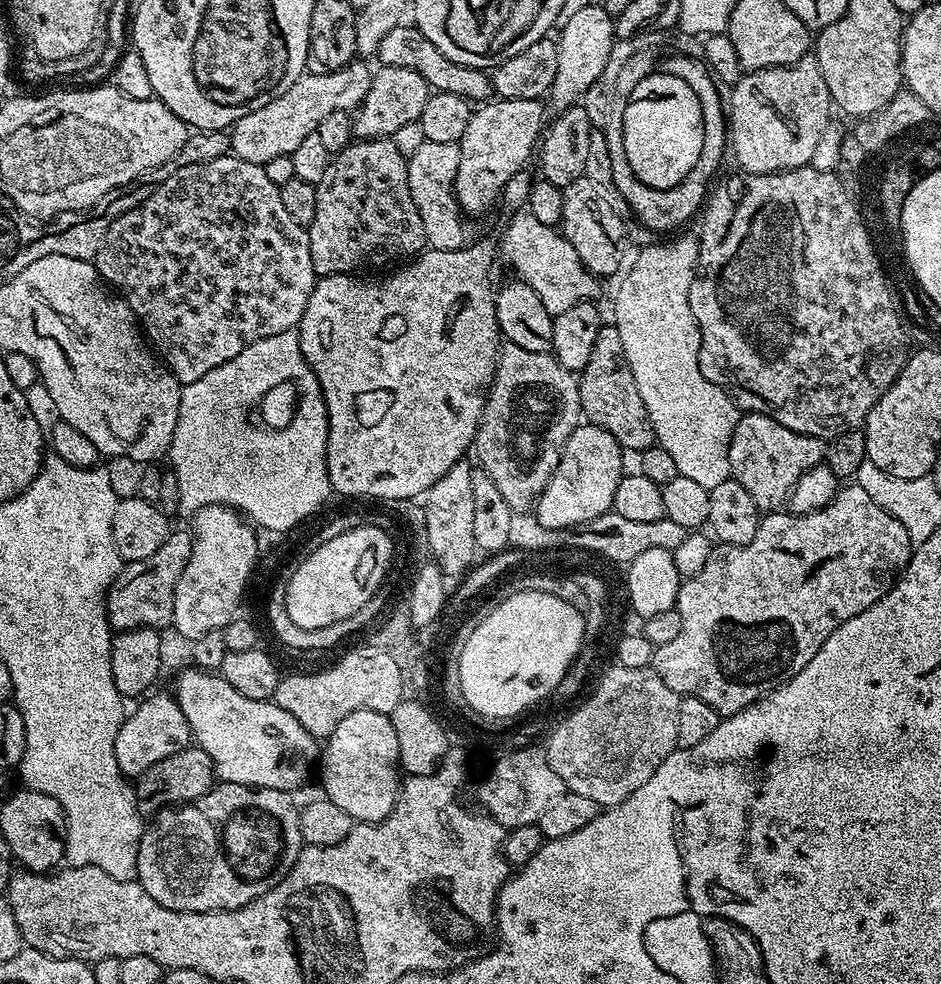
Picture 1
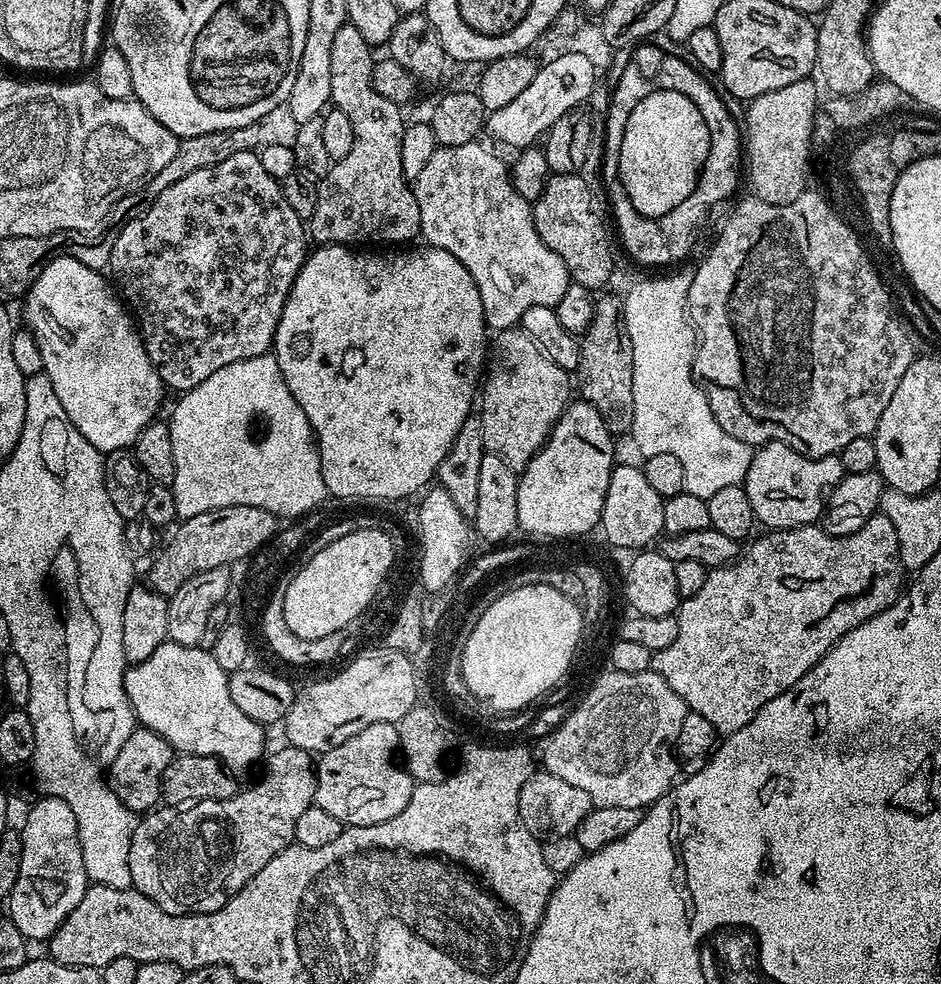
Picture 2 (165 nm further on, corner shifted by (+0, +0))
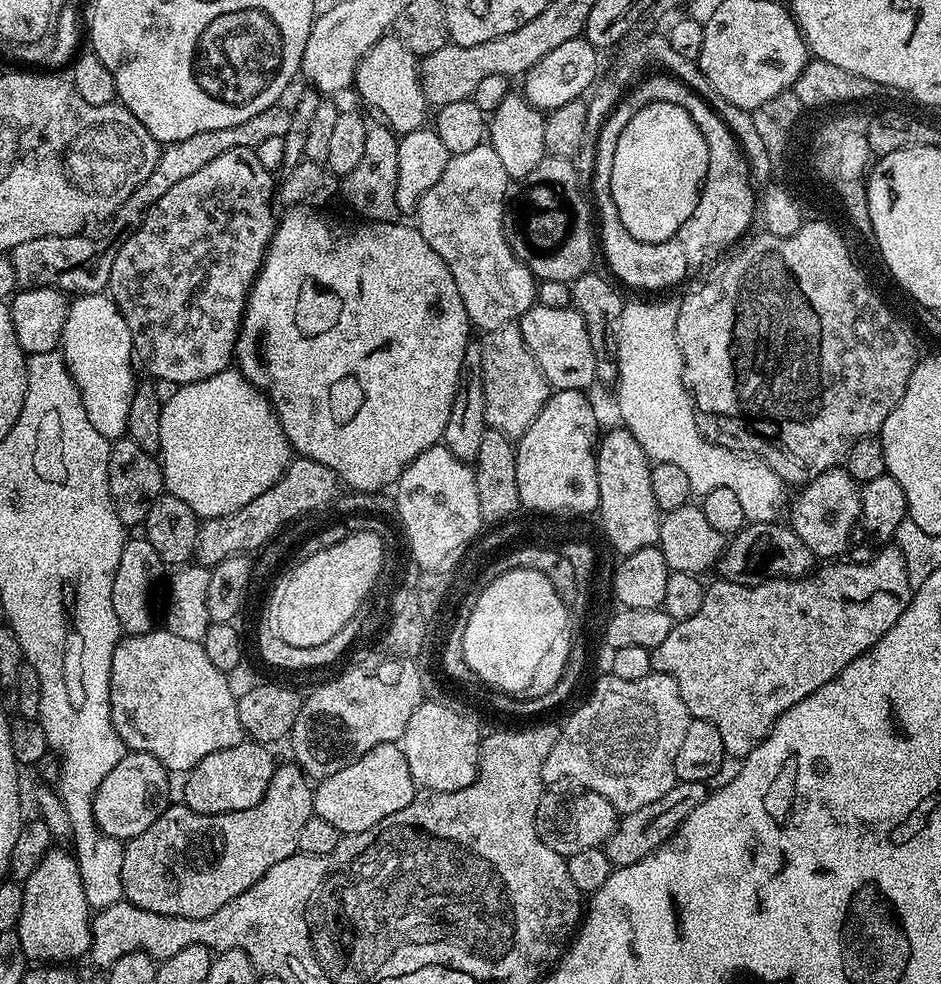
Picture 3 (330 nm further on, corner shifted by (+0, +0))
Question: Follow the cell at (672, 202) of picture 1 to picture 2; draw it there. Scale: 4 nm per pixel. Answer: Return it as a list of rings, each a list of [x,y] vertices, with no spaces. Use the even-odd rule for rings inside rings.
[[[715,87],[708,92],[694,92],[694,106],[698,106],[706,126],[710,130],[710,150],[699,174],[696,188],[685,201],[670,210],[669,214],[659,217],[660,228],[666,238],[672,261],[679,262],[694,248],[700,228],[710,210],[722,200],[732,195],[742,184],[742,128],[726,110],[724,99],[716,93]]]

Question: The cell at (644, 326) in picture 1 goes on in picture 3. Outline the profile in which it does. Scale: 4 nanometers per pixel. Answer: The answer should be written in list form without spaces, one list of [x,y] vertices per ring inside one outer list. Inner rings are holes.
[[[675,299],[660,300],[657,304],[651,304],[648,300],[636,300],[633,304],[632,301],[625,303],[616,327],[615,362],[618,379],[614,384],[616,404],[620,407],[621,418],[624,419],[621,420],[623,427],[627,428],[630,434],[634,434],[634,438],[638,438],[638,446],[642,446],[649,461],[658,464],[671,462],[673,466],[679,466],[686,474],[693,493],[703,494],[710,490],[718,490],[718,486],[726,486],[726,490],[730,490],[738,497],[745,521],[753,524],[779,521],[780,511],[783,508],[785,511],[786,508],[786,500],[784,504],[786,485],[780,475],[759,456],[734,452],[731,448],[723,448],[721,444],[707,440],[696,425],[698,413],[684,384],[684,359],[676,337],[679,309],[680,305]]]

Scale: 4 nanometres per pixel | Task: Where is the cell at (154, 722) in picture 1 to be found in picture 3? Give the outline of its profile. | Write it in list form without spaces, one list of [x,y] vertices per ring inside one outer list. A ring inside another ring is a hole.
[[[125,751],[118,766],[114,766],[114,770],[102,778],[102,786],[98,786],[94,794],[92,809],[100,831],[121,842],[133,840],[142,834],[146,826],[150,826],[170,807],[168,779],[168,769],[158,762],[158,758],[154,758],[154,754]]]

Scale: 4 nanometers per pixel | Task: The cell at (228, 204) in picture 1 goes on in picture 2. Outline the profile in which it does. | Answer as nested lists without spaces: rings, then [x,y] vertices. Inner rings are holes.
[[[255,151],[239,152],[226,158],[226,162],[218,162],[218,166],[206,166],[202,170],[194,170],[194,174],[186,174],[186,178],[174,182],[174,186],[162,190],[162,194],[158,194],[155,202],[141,216],[127,221],[123,226],[125,228],[121,232],[115,233],[116,241],[108,264],[116,275],[117,282],[120,283],[119,291],[123,299],[127,301],[134,313],[134,319],[140,329],[140,335],[144,338],[150,362],[158,370],[160,381],[163,382],[165,389],[172,391],[173,388],[176,394],[186,393],[198,386],[200,382],[205,382],[206,378],[214,374],[216,370],[230,366],[234,362],[242,362],[243,359],[262,355],[271,349],[278,318],[282,318],[286,298],[290,294],[296,275],[300,273],[300,267],[304,265],[304,258],[310,244],[306,239],[305,221],[301,220],[298,214],[294,214],[290,202],[286,202],[284,197],[281,181],[266,174],[259,155]]]

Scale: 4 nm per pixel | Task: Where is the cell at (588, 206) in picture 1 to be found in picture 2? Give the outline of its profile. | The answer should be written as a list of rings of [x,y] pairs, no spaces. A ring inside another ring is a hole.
[[[561,172],[549,175],[542,194],[532,204],[532,217],[538,238],[566,262],[569,277],[577,284],[600,290],[612,276],[612,244],[595,206],[582,178],[575,172]]]

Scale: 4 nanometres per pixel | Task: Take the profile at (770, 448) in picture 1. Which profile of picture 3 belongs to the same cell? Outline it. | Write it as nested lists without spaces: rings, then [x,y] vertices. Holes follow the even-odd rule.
[[[837,466],[818,474],[799,489],[796,501],[791,501],[792,520],[790,526],[806,542],[813,557],[828,562],[840,558],[844,551],[847,553],[848,539],[852,536],[852,527],[857,527],[860,518],[860,488],[852,475],[843,467]]]

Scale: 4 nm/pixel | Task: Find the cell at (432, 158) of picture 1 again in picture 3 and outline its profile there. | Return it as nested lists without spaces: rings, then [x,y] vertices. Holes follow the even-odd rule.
[[[491,143],[466,150],[466,154],[449,155],[442,178],[422,194],[414,213],[414,227],[430,242],[434,254],[446,262],[462,294],[462,306],[481,333],[503,324],[519,321],[521,314],[536,303],[537,279],[512,252],[504,233],[504,191],[510,178]]]

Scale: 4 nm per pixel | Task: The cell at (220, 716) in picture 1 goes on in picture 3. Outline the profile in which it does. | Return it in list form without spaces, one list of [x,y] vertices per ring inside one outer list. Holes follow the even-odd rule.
[[[153,630],[137,636],[125,635],[117,644],[110,670],[110,714],[125,749],[154,754],[169,773],[187,774],[206,754],[226,750],[241,743],[246,733],[238,718],[237,693],[228,685],[229,677],[206,658],[201,642],[178,638],[167,630]]]

